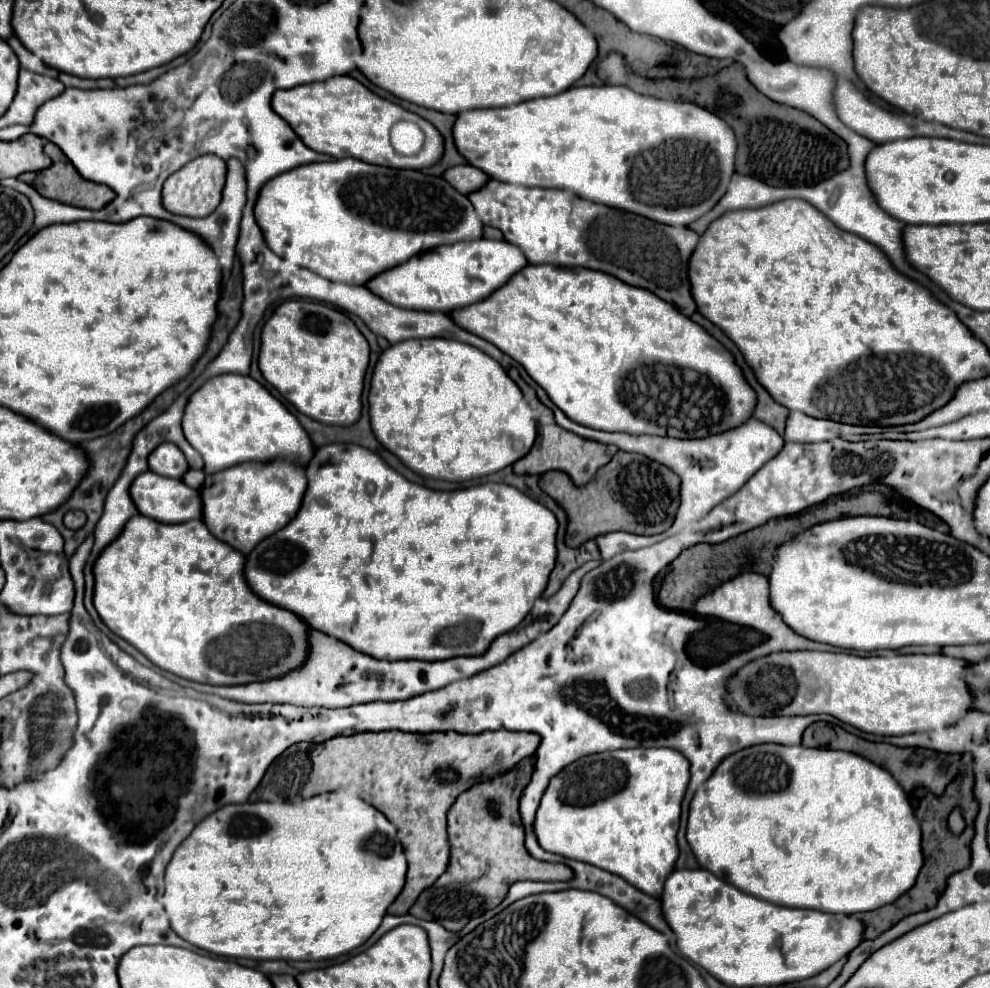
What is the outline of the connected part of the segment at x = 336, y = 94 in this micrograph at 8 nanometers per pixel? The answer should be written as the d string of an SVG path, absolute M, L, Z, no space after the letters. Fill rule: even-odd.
M334 76L324 82L302 84L290 90L276 90L272 98L272 108L282 118L286 118L286 122L292 124L294 132L302 138L306 146L310 146L316 152L328 154L332 158L358 158L362 162L388 166L388 168L420 170L434 166L444 156L444 138L434 124L430 124L426 118L414 112L404 110L402 106L386 98L380 98L352 76ZM400 120L416 122L426 134L426 142L420 154L402 156L390 146L388 132L392 124Z

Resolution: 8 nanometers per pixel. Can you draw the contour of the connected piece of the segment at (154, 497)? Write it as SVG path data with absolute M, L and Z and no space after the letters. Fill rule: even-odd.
M144 472L140 474L132 486L130 486L130 496L142 516L148 516L152 520L164 522L164 524L182 524L188 520L202 518L202 502L200 502L200 492L184 484L182 480L166 478L154 472Z

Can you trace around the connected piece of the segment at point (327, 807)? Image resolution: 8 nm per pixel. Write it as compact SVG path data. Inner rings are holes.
M346 790L318 794L310 800L302 800L296 804L288 804L288 802L230 804L216 810L216 814L210 814L208 818L204 818L174 852L166 868L166 878L164 878L166 880L164 908L170 918L172 930L180 938L218 956L254 958L254 960L288 960L288 962L290 960L326 960L326 958L336 958L340 954L346 954L358 948L376 932L382 918L386 916L388 906L398 898L400 890L404 888L406 870L408 870L408 864L400 846L400 840L396 836L394 824L372 804L364 802L362 798Z

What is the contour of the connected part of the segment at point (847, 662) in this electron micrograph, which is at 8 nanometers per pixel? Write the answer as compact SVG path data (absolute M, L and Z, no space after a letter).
M778 652L746 664L736 676L732 676L728 682L728 702L750 716L832 714L862 732L902 736L952 726L952 722L958 722L972 710L972 706L968 706L968 702L972 702L972 694L968 694L968 684L964 682L968 666L970 664L966 660L950 658L942 653L862 658L832 652Z

